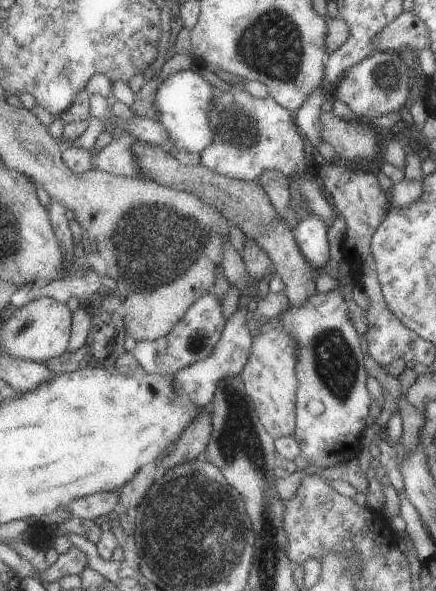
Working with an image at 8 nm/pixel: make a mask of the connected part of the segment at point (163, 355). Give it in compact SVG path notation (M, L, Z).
M210 290L209 293L199 297L187 311L185 316L175 323L173 330L159 340L153 342L133 342L131 352L141 368L147 373L157 373L158 375L174 375L179 371L195 365L203 359L207 359L213 354L213 349L219 343L226 320L223 317L223 303L217 295Z

